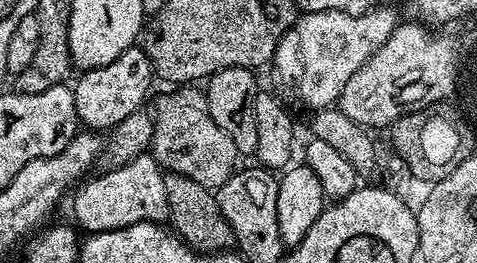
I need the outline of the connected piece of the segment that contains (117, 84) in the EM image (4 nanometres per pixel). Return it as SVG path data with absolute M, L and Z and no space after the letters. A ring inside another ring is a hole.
M132 47L117 55L113 63L86 70L80 77L83 78L73 85L80 122L91 131L110 131L133 112L144 108L143 100L151 89L153 70L147 52L142 47Z

